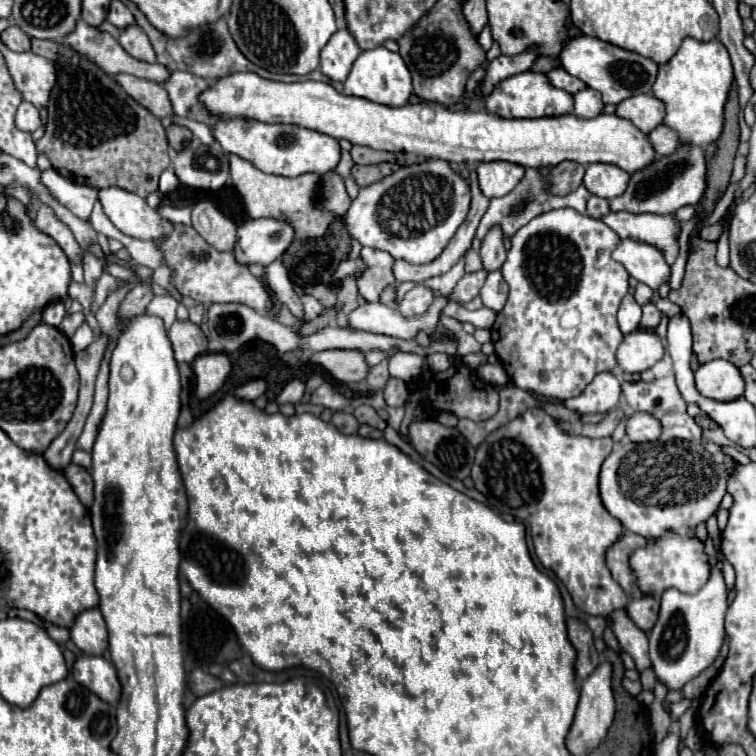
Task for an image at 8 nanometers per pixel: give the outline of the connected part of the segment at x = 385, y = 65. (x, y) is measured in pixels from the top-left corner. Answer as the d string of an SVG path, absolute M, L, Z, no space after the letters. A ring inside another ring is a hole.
M377 46L373 50L365 50L355 60L347 80L345 80L345 94L347 96L359 96L377 104L385 106L405 106L409 102L409 96L413 94L411 86L411 74L403 62L403 58L395 52L389 52L385 46Z

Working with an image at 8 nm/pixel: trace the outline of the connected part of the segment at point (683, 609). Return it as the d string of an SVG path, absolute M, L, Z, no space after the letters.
M705 542L705 552L709 552L713 562L713 572L709 582L697 594L683 594L675 588L669 588L661 596L659 620L651 630L649 656L655 670L655 676L667 690L681 690L687 682L705 672L719 656L725 628L723 618L727 610L727 590L723 574L715 568L715 548L713 542Z

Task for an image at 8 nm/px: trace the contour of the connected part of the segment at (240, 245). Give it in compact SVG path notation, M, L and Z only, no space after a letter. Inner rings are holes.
M259 218L249 220L237 230L235 260L239 264L269 266L277 260L293 240L293 228L283 220Z

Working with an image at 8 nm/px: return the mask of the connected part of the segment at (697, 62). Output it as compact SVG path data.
M685 38L677 54L669 62L659 64L657 78L651 86L651 96L665 104L663 124L671 128L683 144L707 146L721 134L723 106L727 102L731 80L733 66L727 48L721 42L697 42L693 38Z

